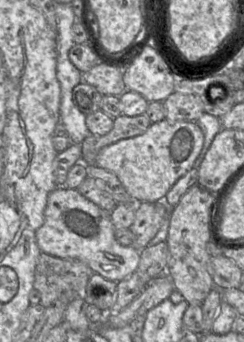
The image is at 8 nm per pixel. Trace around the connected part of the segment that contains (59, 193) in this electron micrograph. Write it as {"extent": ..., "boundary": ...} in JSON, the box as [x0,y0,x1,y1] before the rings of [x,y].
{"extent":[36,186,140,283],"boundary":[[[58,186],[48,196],[44,223],[36,231],[36,241],[42,253],[79,260],[87,264],[93,273],[118,283],[136,272],[140,250],[121,245],[116,240],[115,231],[109,211],[85,198],[77,189]]]}

